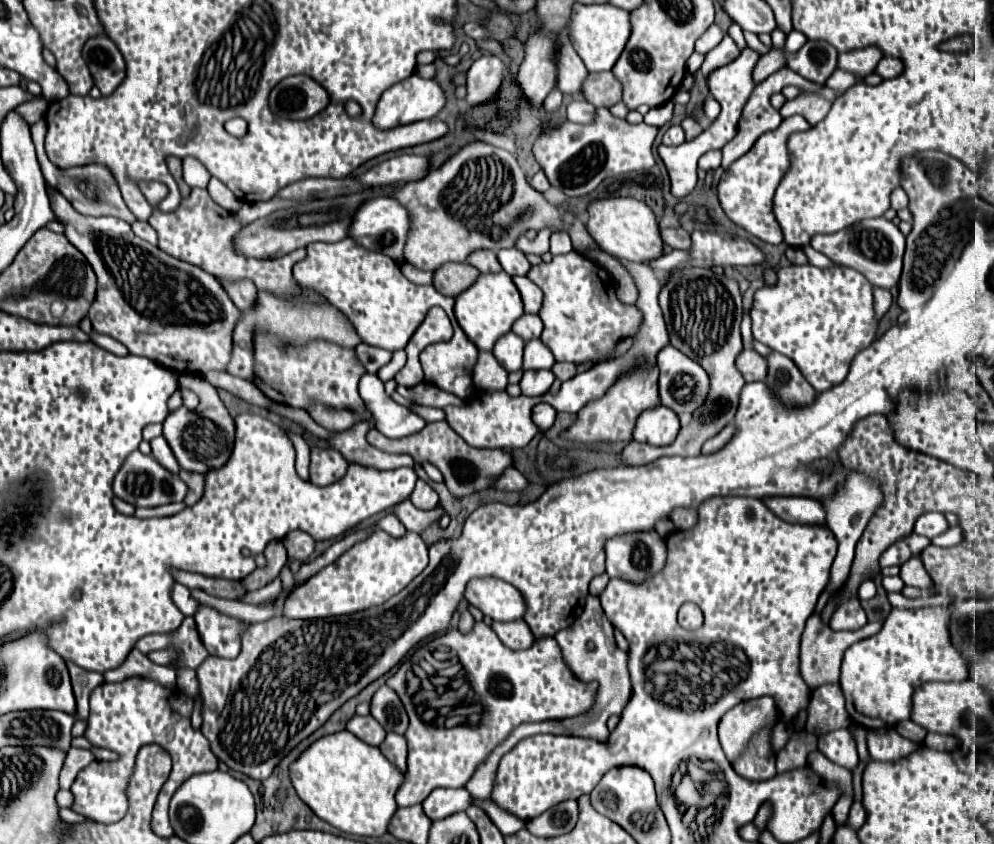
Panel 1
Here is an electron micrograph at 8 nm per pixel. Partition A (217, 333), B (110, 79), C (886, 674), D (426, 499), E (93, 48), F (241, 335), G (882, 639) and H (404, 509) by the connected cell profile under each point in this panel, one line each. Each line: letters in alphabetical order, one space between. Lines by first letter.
A
B E
C G
D
F
H

